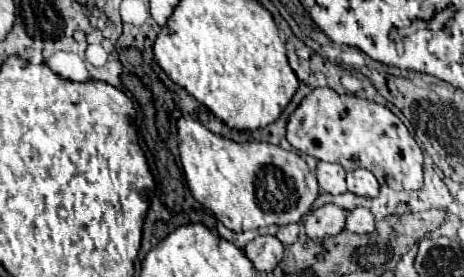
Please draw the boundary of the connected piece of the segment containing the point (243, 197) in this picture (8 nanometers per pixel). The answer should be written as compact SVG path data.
M194 118L178 120L178 136L180 136L180 162L182 162L182 170L184 170L192 196L204 208L212 210L214 216L232 232L262 228L259 230L259 235L275 236L278 226L302 222L302 218L310 212L314 200L318 198L316 176L310 172L308 164L296 152L288 152L268 142L240 142L238 144L234 140L212 134L204 124L200 124Z

